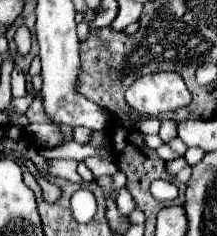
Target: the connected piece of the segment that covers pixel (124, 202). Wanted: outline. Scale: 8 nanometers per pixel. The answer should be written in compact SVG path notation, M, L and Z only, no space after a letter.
M123 186L121 190L119 190L119 194L117 194L117 206L119 206L119 210L121 210L121 214L127 218L127 214L135 208L135 202L133 202L133 198L131 198L131 194L129 194L129 190Z

